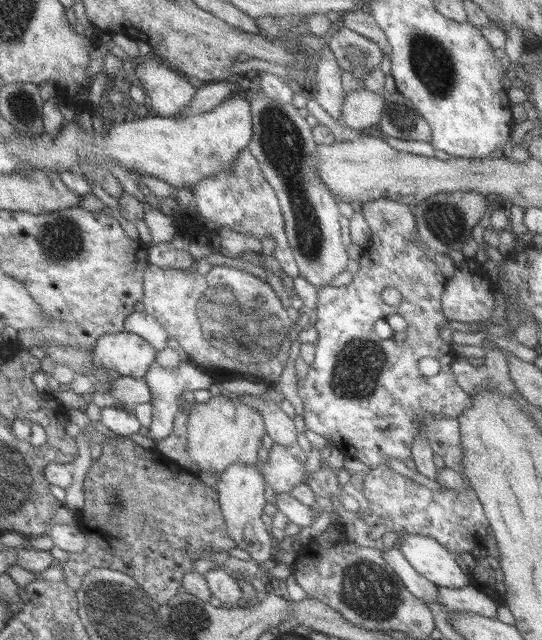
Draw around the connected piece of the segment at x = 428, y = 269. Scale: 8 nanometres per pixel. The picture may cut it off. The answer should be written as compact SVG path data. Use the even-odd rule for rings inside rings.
M378 198L378 200L362 204L361 215L369 228L370 245L366 248L366 254L362 254L357 260L359 268L354 274L352 274L352 278L348 284L339 287L324 285L317 288L317 308L313 310L313 328L317 330L318 337L317 341L314 343L314 360L312 360L312 364L306 365L308 369L304 380L299 382L296 377L297 381L295 383L297 395L302 403L304 428L310 432L318 434L318 436L321 436L323 439L326 439L326 441L331 446L338 449L344 457L358 460L358 462L362 462L362 464L369 469L385 464L384 462L386 459L402 461L404 464L411 466L410 445L412 445L414 434L418 431L418 426L420 426L420 418L424 418L424 416L430 416L430 418L456 418L464 412L466 408L470 408L470 402L472 402L471 396L466 394L466 392L462 392L462 390L456 386L456 380L454 380L452 372L450 371L450 363L452 363L455 353L450 347L447 347L445 342L438 336L439 332L437 331L437 328L445 321L439 303L440 295L442 294L443 286L445 285L445 278L440 274L440 269L424 256L421 248L415 243L421 243L421 240L417 235L415 216L411 211L411 207L412 206L407 204L394 202L394 200L388 200L387 198ZM384 288L394 288L394 290L400 292L400 302L398 302L396 306L386 305L382 301L380 298L380 292L382 292ZM391 314L399 314L406 322L406 328L404 330L406 336L404 336L402 340L394 341L392 338L379 339L372 329L376 320L380 320L380 318L384 319ZM424 356L436 359L436 362L440 365L440 370L438 370L438 373L435 376L426 377L418 374L416 365L420 358L424 358Z

